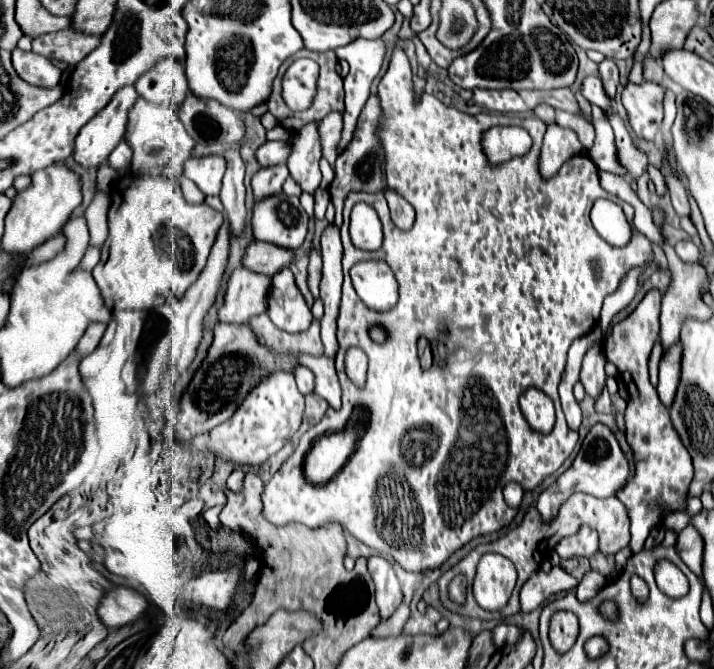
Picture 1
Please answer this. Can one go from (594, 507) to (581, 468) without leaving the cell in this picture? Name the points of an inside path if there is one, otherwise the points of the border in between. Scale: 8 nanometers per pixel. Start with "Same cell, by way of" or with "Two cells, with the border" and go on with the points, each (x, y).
Two cells, with the border (537, 504), (543, 519), (550, 521), (553, 517), (557, 516), (560, 506), (572, 494), (586, 493), (601, 499), (615, 496)

